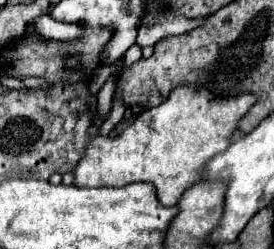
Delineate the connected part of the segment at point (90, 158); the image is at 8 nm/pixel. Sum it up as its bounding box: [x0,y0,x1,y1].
[74,86,256,206]

